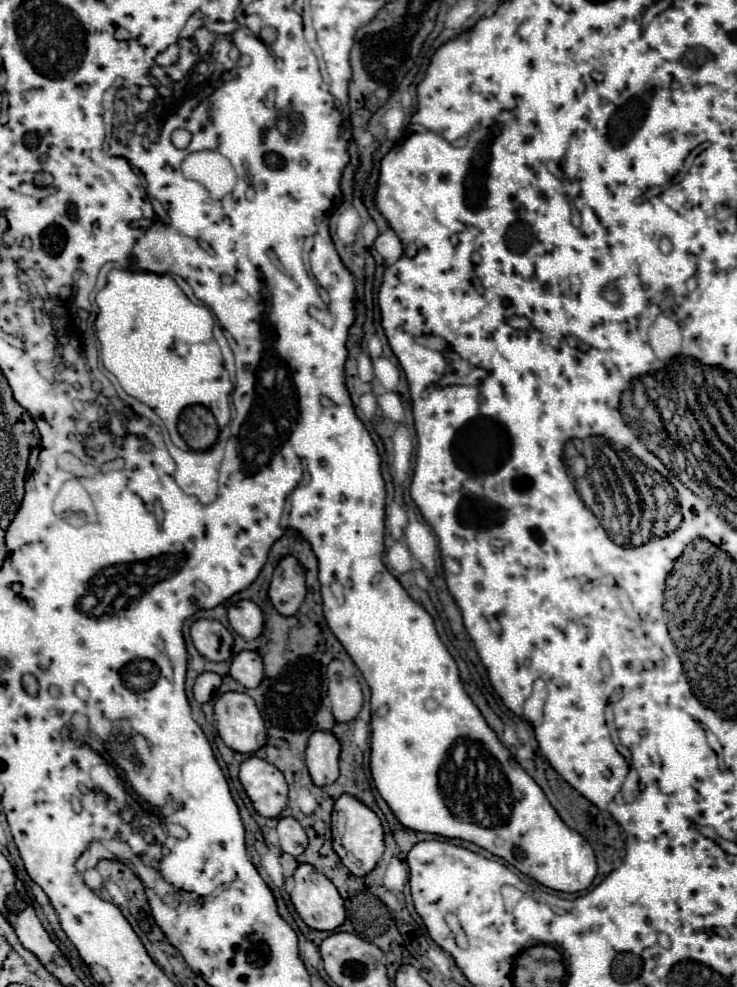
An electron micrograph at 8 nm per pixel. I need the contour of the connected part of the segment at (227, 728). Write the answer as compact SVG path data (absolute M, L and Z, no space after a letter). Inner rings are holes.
M224 693L214 703L220 739L238 753L254 753L266 743L262 715L246 693Z

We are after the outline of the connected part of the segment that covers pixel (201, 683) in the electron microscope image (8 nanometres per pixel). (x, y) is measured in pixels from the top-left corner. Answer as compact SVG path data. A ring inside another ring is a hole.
M202 673L196 677L194 681L194 699L196 703L206 703L212 699L212 693L220 687L222 683L222 677L216 675L216 673Z

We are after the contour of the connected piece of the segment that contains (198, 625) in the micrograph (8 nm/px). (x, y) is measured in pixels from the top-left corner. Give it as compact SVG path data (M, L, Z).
M198 619L190 627L190 637L200 655L210 661L226 661L232 653L232 635L230 631L214 619Z

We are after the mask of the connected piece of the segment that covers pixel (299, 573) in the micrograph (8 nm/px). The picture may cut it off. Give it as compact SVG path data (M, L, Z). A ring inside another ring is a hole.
M284 557L274 569L272 583L268 589L270 603L276 607L280 615L296 615L300 603L304 601L306 585L304 585L304 569L294 557Z

